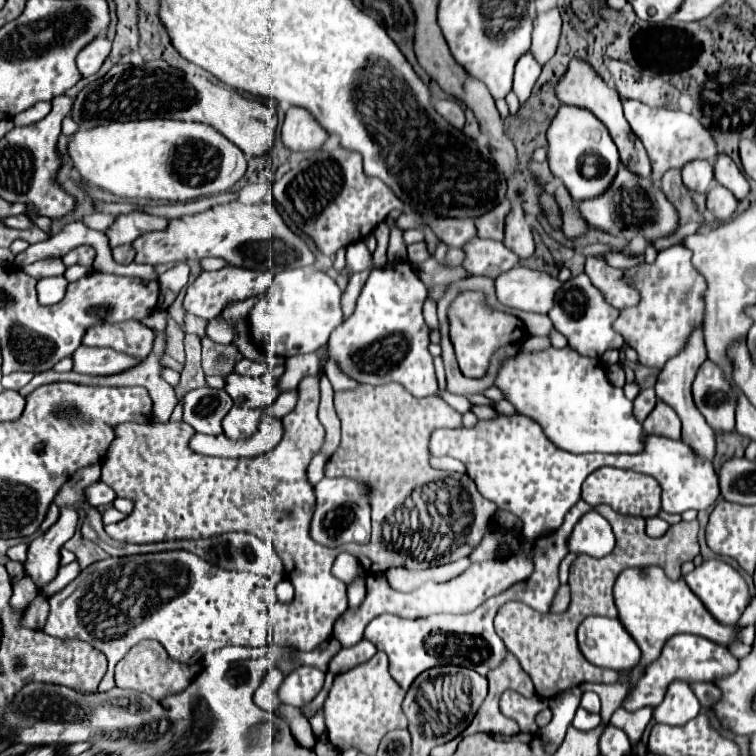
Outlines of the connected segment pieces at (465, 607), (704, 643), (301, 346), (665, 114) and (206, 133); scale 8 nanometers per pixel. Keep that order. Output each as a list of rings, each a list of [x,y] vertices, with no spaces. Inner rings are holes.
[[[520,553],[520,555],[506,557],[506,559],[490,559],[490,561],[482,561],[482,563],[472,563],[456,579],[452,579],[448,583],[442,583],[442,585],[424,585],[422,589],[418,589],[414,593],[394,591],[388,585],[386,575],[382,575],[382,573],[368,575],[368,579],[366,579],[368,595],[366,595],[362,607],[356,609],[356,611],[348,609],[334,623],[334,639],[338,639],[342,647],[352,647],[352,645],[360,643],[362,637],[364,637],[366,625],[382,613],[392,613],[392,615],[398,615],[398,617],[418,619],[418,617],[428,617],[432,613],[468,613],[468,611],[474,611],[484,599],[506,591],[510,585],[514,585],[518,581],[528,579],[530,571],[534,571],[530,553]]]
[[[674,635],[664,645],[660,659],[654,661],[652,665],[648,665],[646,675],[638,681],[632,695],[624,699],[622,707],[628,709],[628,711],[636,711],[644,705],[654,705],[656,707],[664,699],[666,689],[668,689],[670,681],[674,681],[674,679],[712,683],[712,681],[724,679],[726,675],[732,675],[734,671],[738,671],[738,659],[730,653],[728,647],[722,647],[714,641],[708,641],[708,639],[696,637],[696,635]]]
[[[286,269],[274,277],[274,283],[270,285],[266,297],[258,299],[258,303],[252,307],[248,315],[250,323],[250,339],[256,345],[256,349],[268,353],[268,355],[280,355],[290,357],[298,353],[312,353],[320,347],[324,347],[330,339],[330,333],[340,327],[344,321],[342,317],[342,289],[336,285],[332,277],[328,277],[322,271],[316,269]]]
[[[626,99],[624,101],[624,115],[630,123],[632,131],[638,135],[638,139],[644,143],[650,161],[652,161],[652,179],[654,183],[660,181],[660,177],[668,169],[682,169],[686,163],[694,159],[706,159],[712,161],[716,153],[716,143],[712,135],[688,113],[684,111],[672,111],[672,109],[652,109],[640,101]]]
[[[144,119],[76,131],[68,155],[80,177],[120,199],[188,201],[230,189],[246,171],[244,153],[202,123]]]

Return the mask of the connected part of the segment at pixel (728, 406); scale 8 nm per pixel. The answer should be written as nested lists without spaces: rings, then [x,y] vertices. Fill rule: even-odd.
[[[704,361],[692,385],[692,395],[698,411],[706,417],[714,431],[734,431],[734,409],[736,395],[726,383],[720,367],[712,361]]]

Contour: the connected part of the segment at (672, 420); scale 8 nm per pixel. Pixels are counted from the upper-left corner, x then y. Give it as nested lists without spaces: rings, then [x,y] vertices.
[[[658,401],[654,411],[648,415],[648,419],[643,422],[644,432],[646,434],[668,437],[674,440],[681,438],[681,421],[676,417],[676,411]]]

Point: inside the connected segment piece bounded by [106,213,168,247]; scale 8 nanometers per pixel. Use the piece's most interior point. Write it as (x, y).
(126, 228)

